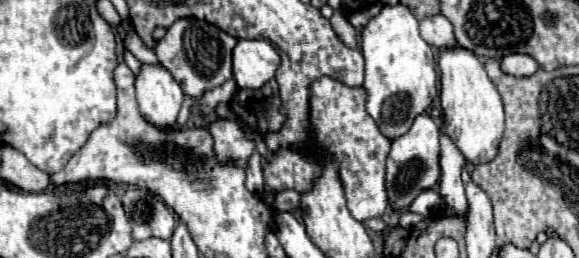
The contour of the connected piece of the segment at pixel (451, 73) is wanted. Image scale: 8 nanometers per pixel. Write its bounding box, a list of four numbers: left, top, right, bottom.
[440,47,504,165]

